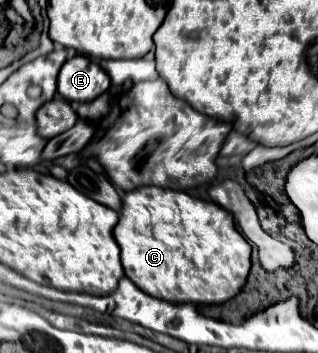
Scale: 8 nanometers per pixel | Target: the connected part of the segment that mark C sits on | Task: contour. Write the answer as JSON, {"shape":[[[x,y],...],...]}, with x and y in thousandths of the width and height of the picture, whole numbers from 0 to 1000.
{"shape":[[[472,524],[384,547],[384,598],[358,643],[358,677],[377,694],[390,779],[453,830],[541,858],[704,858],[755,824],[786,768],[786,688],[742,649],[736,615],[692,581],[597,558],[579,541]]]}

